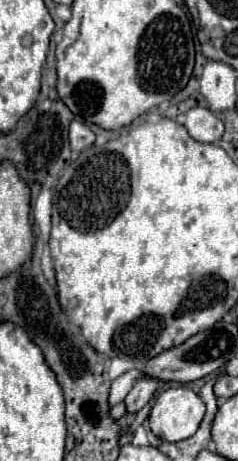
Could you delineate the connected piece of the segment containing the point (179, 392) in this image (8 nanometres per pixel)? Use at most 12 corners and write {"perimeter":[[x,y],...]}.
{"perimeter":[[170,387],[156,397],[148,421],[176,443],[198,431],[204,401]]}

